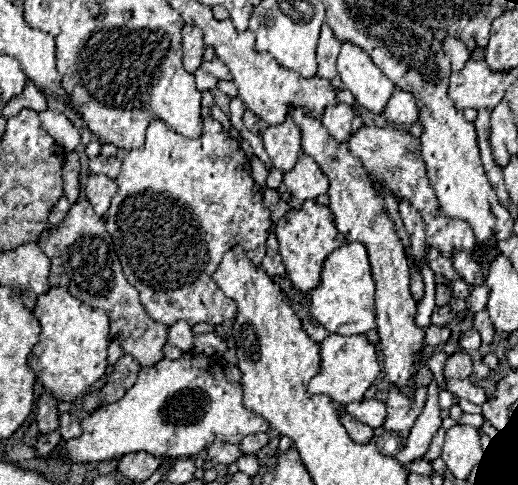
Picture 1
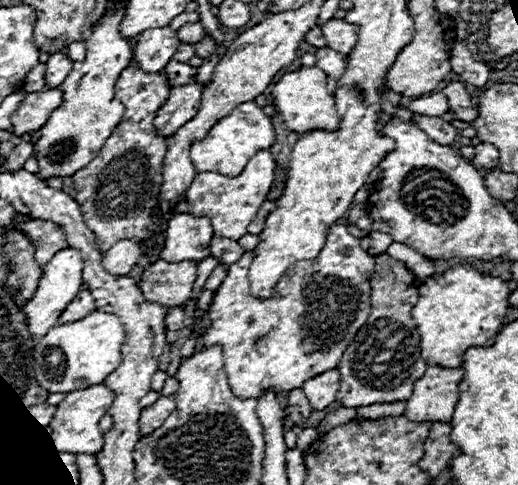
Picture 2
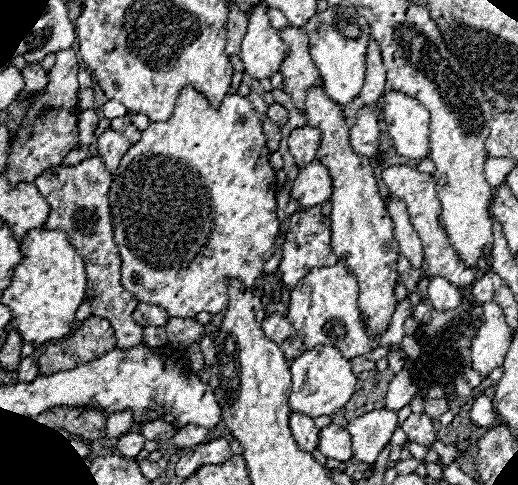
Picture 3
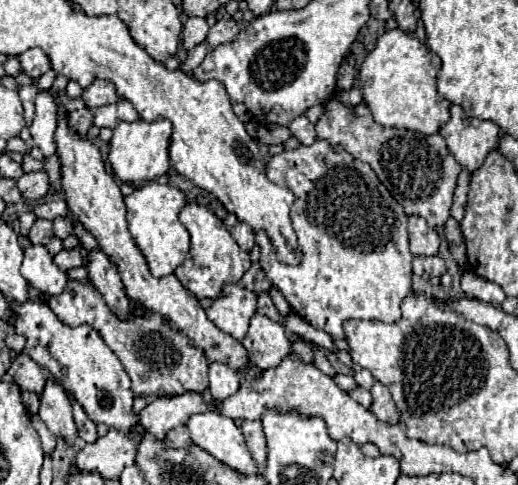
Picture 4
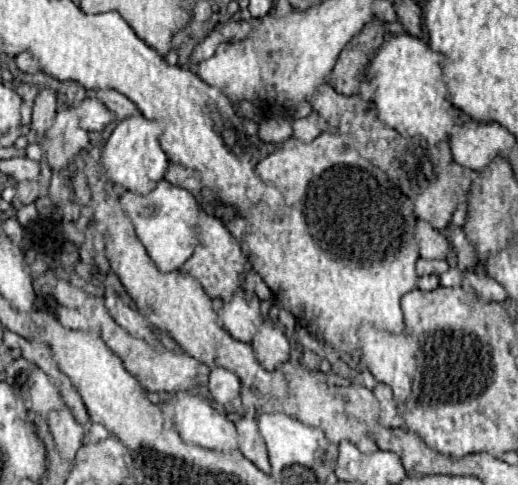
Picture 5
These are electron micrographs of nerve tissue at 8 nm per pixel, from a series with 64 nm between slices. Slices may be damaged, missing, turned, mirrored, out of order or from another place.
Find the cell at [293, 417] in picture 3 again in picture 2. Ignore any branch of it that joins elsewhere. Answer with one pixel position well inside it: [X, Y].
[341, 37]

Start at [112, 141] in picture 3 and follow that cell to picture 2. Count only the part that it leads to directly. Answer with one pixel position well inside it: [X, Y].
[321, 390]

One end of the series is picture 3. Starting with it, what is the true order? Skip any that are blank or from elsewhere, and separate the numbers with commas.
3, 5, 1, 4, 2

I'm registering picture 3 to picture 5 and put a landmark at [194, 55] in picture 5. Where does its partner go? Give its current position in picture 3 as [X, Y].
[214, 436]

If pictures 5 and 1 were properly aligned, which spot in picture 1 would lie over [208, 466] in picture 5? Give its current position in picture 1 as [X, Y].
[378, 47]

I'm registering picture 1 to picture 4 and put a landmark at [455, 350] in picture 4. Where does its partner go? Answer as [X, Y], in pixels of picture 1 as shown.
[107, 79]

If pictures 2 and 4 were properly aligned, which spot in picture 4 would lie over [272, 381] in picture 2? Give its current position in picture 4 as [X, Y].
[393, 280]

